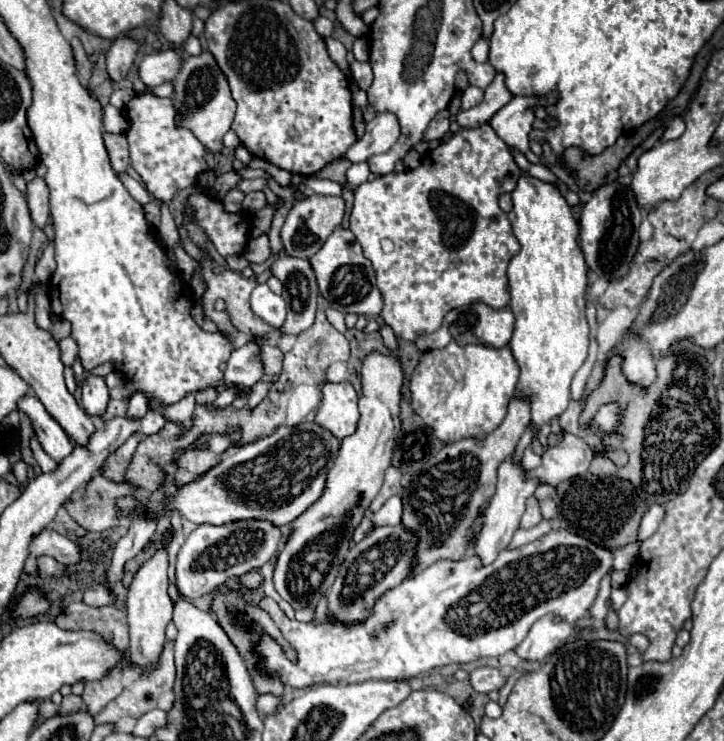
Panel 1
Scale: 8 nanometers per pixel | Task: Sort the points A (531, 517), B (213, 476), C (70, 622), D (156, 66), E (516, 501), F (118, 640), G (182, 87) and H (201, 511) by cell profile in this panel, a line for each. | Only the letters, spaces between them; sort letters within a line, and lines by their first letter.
A
B H
C F
D
E
G

